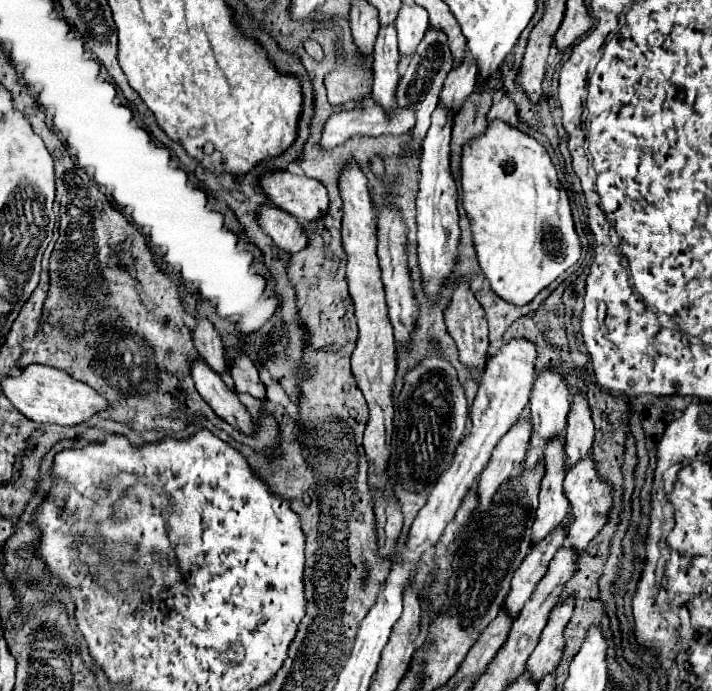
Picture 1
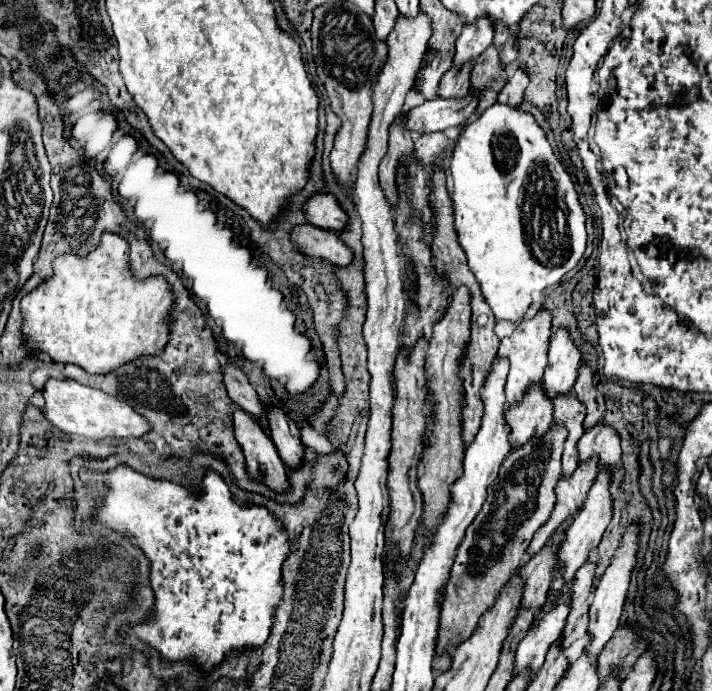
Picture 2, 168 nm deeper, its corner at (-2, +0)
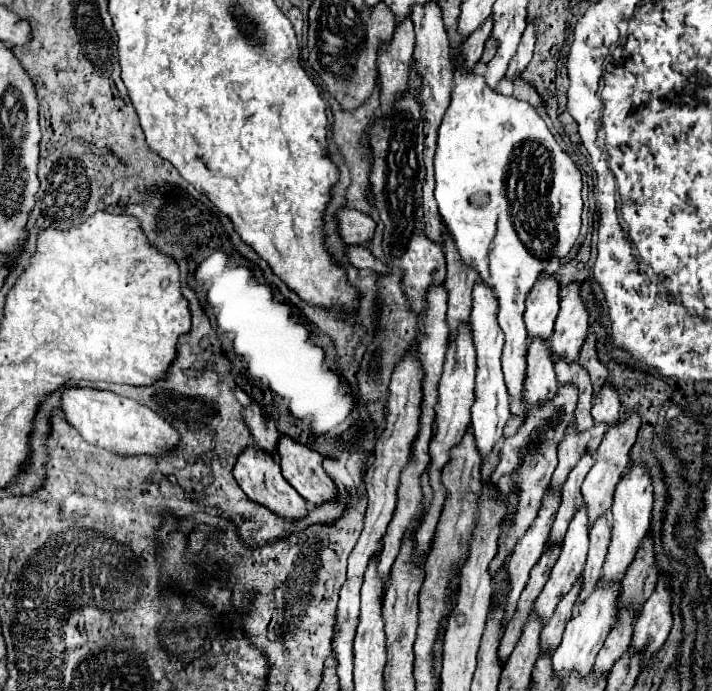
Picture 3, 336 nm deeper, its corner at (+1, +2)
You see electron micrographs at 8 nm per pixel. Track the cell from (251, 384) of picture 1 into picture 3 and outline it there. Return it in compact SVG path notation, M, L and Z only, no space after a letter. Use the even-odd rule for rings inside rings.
M283 436L277 446L285 480L313 506L335 500L337 486L323 470L323 456Z

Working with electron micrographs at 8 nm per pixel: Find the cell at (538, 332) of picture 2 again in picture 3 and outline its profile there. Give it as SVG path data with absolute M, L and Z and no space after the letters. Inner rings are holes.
M543 270L543 274L539 276L539 282L535 282L525 302L527 304L525 326L531 340L537 336L541 336L543 340L549 340L559 312L559 298L561 298L561 288L557 278Z

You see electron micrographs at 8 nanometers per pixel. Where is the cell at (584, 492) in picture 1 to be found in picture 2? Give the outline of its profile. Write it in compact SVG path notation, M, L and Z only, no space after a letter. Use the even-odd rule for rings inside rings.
M604 422L596 424L578 442L578 462L588 460L590 456L598 456L602 464L598 464L598 472L606 468L612 478L612 486L620 488L624 482L624 466L622 466L622 450L620 450L620 438L618 432L612 426L606 426Z

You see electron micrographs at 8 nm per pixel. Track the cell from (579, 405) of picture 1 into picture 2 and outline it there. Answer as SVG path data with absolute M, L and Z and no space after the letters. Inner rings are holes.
M582 364L580 366L580 374L578 380L574 384L574 396L586 406L586 418L584 418L584 430L594 428L594 424L598 424L604 416L604 396L594 388L592 384L592 370L590 366Z

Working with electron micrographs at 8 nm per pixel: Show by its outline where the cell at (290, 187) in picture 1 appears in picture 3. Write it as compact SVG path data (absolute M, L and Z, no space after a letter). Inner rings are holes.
M343 208L339 210L337 220L339 220L339 230L345 244L351 244L351 246L367 244L375 234L375 222L359 210Z

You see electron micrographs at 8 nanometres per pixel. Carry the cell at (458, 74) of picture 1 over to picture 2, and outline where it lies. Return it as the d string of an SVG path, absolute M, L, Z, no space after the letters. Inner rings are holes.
M478 20L472 26L464 26L460 38L456 40L456 56L454 56L454 68L460 68L462 64L468 64L476 60L494 38L494 28L490 20Z

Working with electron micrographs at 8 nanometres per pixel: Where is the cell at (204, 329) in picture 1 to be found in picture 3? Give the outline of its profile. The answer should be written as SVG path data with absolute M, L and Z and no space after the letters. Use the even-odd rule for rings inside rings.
M251 402L251 406L243 410L243 416L253 434L255 446L267 454L275 454L275 442L279 442L279 432L275 428L273 420L263 414L263 410L257 406L257 402Z

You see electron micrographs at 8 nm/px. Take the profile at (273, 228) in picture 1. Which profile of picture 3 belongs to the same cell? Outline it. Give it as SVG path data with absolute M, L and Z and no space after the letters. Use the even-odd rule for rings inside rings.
M347 246L347 256L349 256L349 260L351 260L351 264L355 266L355 268L369 268L369 270L373 270L373 272L377 272L377 274L389 274L391 270L381 262L381 260L377 260L365 246Z

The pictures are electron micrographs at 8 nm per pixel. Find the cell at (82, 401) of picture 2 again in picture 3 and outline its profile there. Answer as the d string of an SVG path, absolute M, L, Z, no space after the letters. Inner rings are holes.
M69 388L63 392L63 412L67 422L93 446L119 456L155 456L171 454L179 446L179 432L151 408L113 392L93 388Z

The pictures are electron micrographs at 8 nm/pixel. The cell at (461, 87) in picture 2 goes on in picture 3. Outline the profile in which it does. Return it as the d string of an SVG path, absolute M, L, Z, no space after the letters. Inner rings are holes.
M487 18L487 22L483 22L483 26L479 26L479 30L475 30L475 34L467 36L467 40L463 42L463 60L467 66L473 68L477 64L489 36L491 36L491 18Z

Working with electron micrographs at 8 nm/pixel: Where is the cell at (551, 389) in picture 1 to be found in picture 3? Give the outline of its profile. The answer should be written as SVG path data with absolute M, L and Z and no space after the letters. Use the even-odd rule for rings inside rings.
M571 282L561 292L561 310L555 320L555 332L549 340L555 358L565 356L567 362L579 358L589 328L589 310L581 296L581 284Z

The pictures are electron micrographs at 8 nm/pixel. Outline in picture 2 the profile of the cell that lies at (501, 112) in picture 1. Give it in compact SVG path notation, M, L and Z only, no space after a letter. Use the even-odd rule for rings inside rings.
M518 68L516 74L502 88L502 92L498 96L498 102L500 104L506 104L510 108L520 108L520 104L524 100L526 86L528 86L528 76L526 76L526 72L522 68Z

